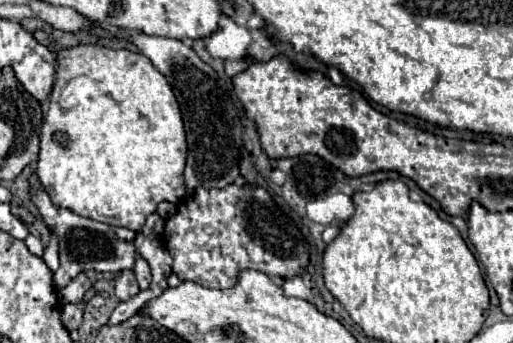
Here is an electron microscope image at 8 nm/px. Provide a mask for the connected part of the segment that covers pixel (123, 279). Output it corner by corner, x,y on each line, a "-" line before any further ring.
132,269
120,271
120,275
118,275
118,279
116,279
116,297
118,297
120,301
126,301
126,299
134,297
138,291
140,291
140,287
138,287
138,283
136,283
134,271
132,271

